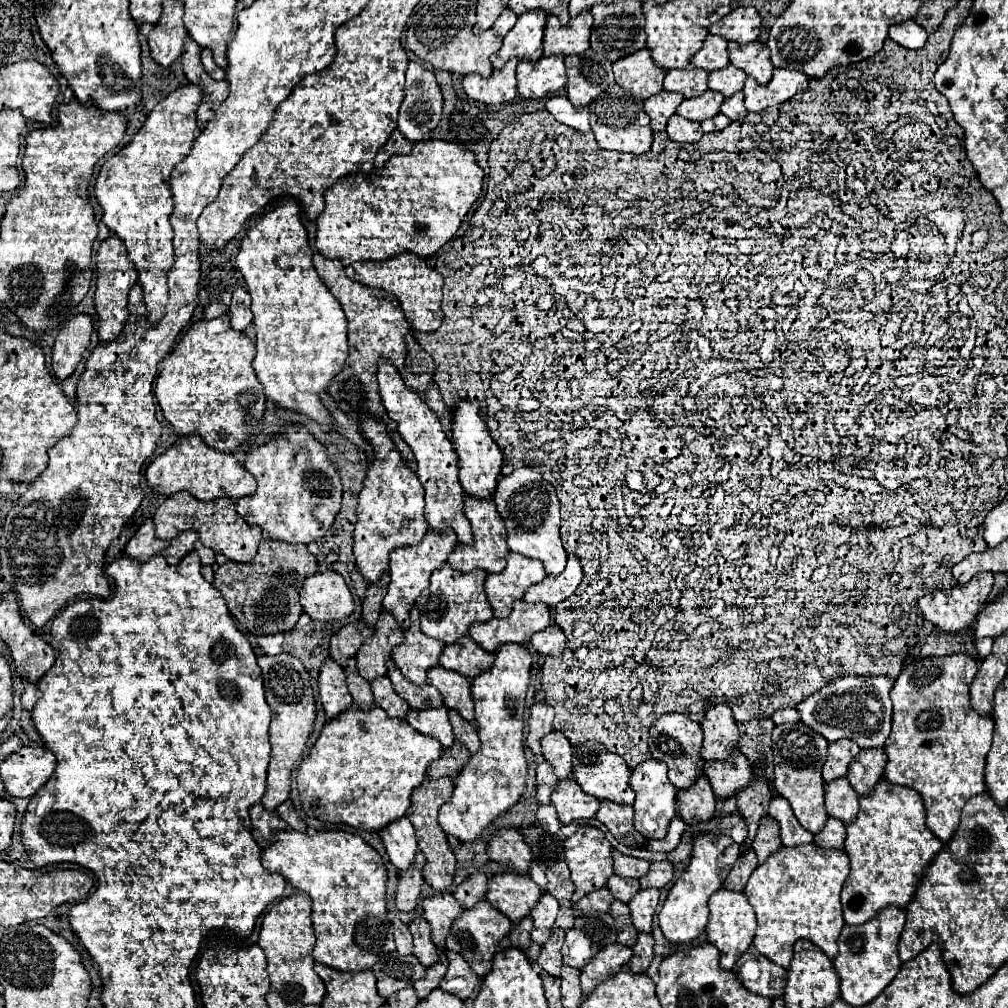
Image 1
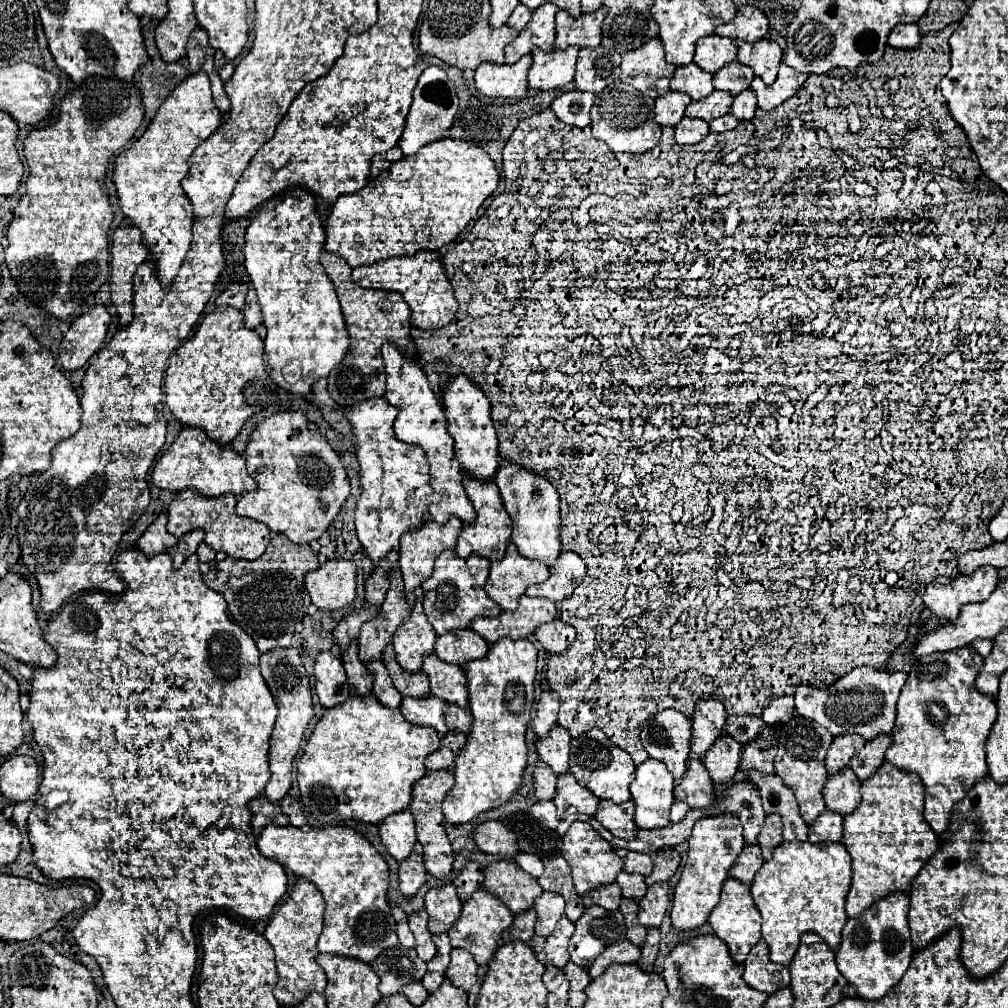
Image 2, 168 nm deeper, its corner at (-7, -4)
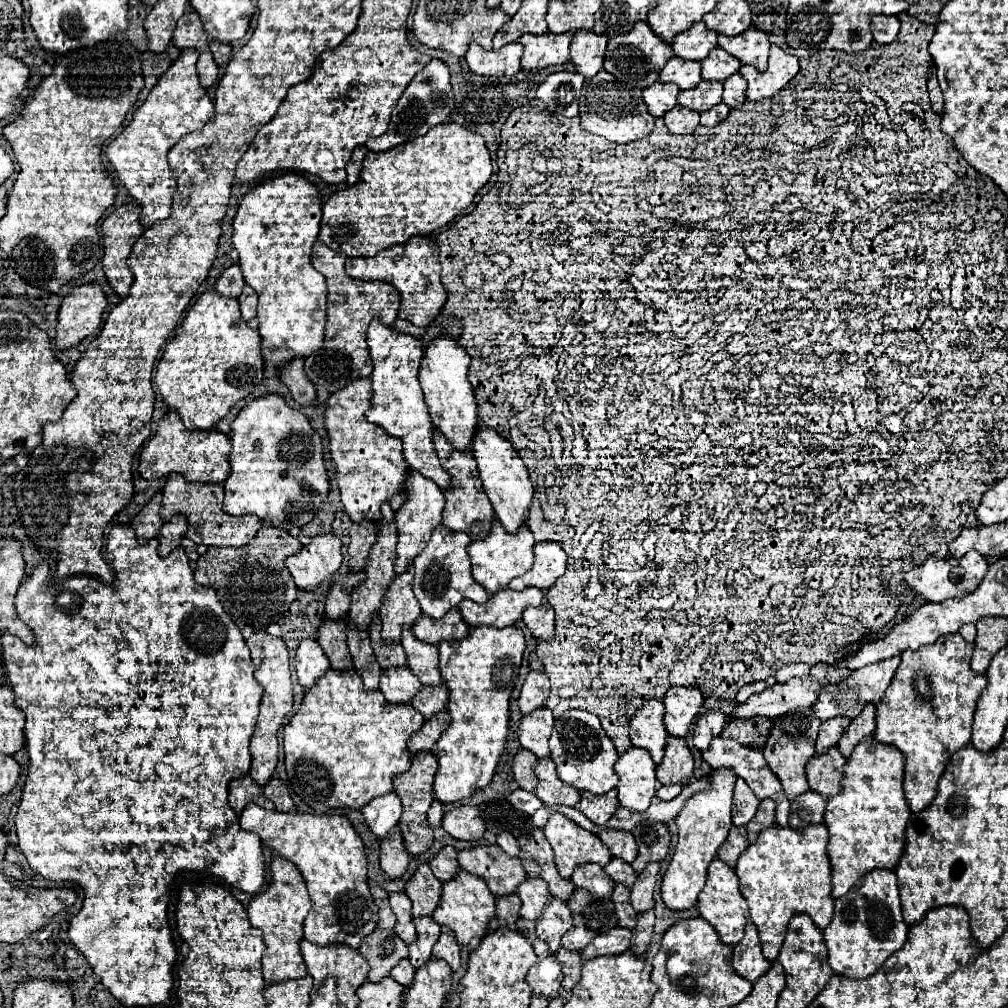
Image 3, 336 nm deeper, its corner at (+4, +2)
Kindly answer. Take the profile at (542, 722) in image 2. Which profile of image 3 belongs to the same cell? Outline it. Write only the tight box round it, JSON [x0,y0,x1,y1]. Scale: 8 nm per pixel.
[519,672,549,714]

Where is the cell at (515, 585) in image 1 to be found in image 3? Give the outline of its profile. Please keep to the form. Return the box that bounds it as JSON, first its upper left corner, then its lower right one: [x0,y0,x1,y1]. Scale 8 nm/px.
[467,520,535,596]

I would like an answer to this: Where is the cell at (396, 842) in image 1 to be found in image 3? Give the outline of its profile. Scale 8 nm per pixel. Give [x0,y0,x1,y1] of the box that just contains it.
[361,792,401,840]

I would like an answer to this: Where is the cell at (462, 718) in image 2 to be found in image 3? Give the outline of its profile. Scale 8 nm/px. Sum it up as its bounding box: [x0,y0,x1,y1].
[411,684,449,720]

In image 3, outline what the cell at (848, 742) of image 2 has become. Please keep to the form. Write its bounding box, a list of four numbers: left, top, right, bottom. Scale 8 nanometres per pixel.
[815,718,851,754]

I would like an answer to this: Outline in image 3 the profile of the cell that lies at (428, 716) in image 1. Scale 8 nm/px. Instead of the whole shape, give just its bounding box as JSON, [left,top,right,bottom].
[379,668,423,704]

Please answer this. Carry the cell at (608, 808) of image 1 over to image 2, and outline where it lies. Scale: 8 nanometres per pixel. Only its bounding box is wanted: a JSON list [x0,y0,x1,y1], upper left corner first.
[594,800,636,840]

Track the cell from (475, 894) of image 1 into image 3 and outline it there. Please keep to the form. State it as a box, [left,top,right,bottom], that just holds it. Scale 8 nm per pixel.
[429,846,461,884]

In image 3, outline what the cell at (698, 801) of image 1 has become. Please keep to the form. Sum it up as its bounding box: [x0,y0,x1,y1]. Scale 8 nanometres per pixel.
[657,736,693,786]

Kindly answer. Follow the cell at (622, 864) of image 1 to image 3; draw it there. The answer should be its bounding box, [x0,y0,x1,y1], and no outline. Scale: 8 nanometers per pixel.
[597,830,637,862]

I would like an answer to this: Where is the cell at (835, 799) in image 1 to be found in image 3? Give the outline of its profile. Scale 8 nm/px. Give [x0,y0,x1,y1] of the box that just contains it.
[807,748,847,798]

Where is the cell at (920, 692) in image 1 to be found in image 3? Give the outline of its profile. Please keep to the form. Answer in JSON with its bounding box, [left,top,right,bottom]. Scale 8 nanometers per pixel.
[875,634,985,814]

